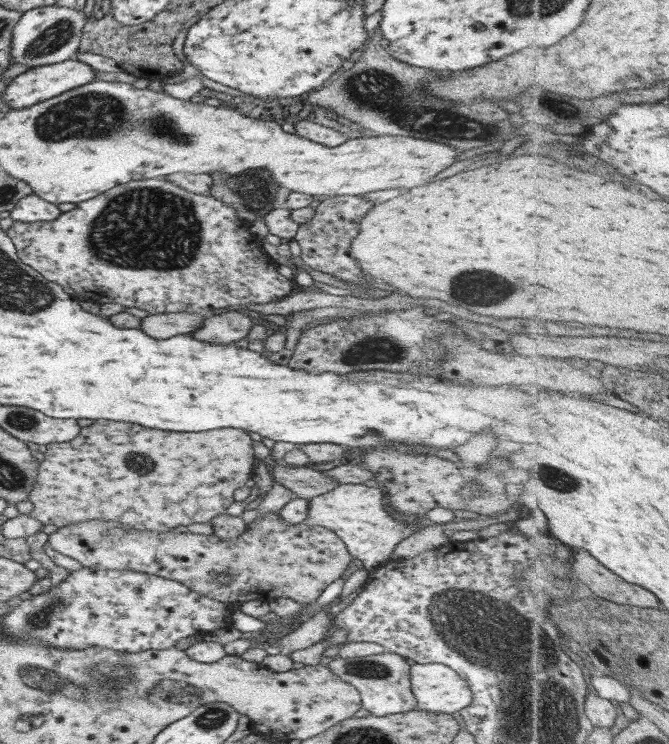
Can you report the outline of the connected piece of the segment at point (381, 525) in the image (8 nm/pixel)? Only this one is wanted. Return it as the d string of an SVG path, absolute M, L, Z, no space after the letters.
M341 483L333 491L325 492L308 500L306 518L307 525L317 525L334 532L345 545L347 553L359 560L363 568L371 570L387 561L394 552L395 546L417 528L422 521L407 522L395 520L383 508L385 494L380 488L369 488L362 483Z

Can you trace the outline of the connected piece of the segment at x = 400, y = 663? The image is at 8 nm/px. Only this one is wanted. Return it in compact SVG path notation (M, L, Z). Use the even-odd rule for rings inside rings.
M386 651L373 656L353 658L336 656L326 660L325 664L331 669L331 673L335 673L339 679L356 688L363 710L367 710L373 716L409 712L416 708L416 701L410 687L410 665L399 654Z

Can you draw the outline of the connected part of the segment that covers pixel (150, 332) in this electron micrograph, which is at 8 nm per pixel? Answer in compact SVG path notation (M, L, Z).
M161 313L147 315L139 324L147 336L163 340L163 338L195 332L203 324L203 320L201 315L195 313Z

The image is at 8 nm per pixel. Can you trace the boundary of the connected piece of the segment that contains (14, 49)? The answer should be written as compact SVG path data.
M48 5L23 12L11 32L11 64L21 63L31 68L73 58L85 24L86 17L82 11L64 8L63 5Z

